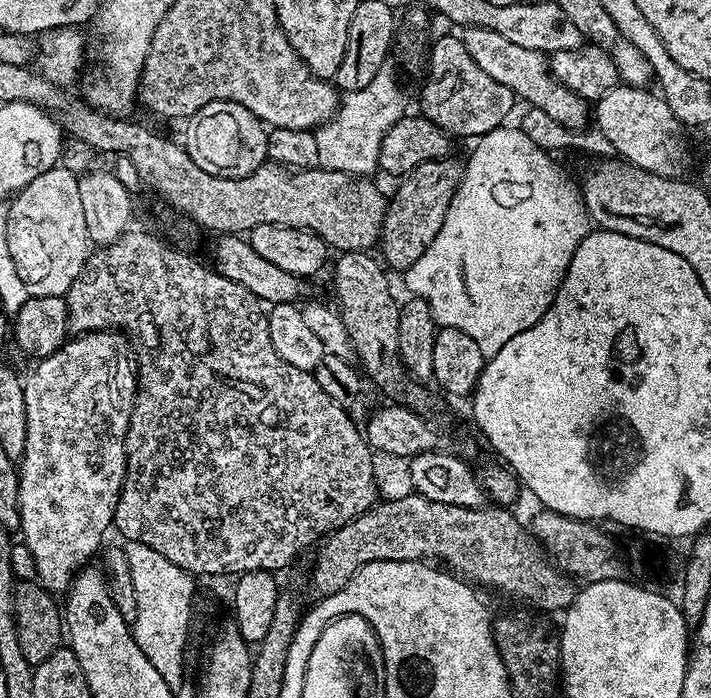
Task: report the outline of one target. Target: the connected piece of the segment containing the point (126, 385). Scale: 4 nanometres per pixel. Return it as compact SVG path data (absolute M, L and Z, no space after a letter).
M119 330L107 332L85 332L71 337L52 356L45 356L39 361L40 364L28 380L23 381L24 397L26 398L26 450L24 457L18 461L20 473L20 530L19 535L24 536L24 544L32 555L32 564L36 567L35 579L46 591L53 594L67 593L72 587L72 578L89 563L92 555L101 551L105 543L104 535L108 528L113 527L116 519L116 503L120 497L120 491L124 485L124 475L128 473L128 455L124 449L124 439L128 433L128 423L132 407L136 401L136 386L138 383L138 372L134 367L133 357L130 355L130 340Z

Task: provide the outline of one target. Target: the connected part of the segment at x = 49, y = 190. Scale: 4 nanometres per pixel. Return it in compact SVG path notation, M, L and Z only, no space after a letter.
M59 164L34 178L34 181L28 183L8 204L6 222L8 250L16 271L33 296L65 297L90 255L86 214L83 213L79 185L77 173L66 170L64 165Z

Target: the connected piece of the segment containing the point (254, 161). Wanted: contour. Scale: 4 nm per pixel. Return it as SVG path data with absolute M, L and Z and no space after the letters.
M210 102L192 115L186 127L188 129L182 137L184 149L197 166L206 170L206 174L242 178L265 163L269 129L254 114L250 114L246 106L238 106L238 102Z

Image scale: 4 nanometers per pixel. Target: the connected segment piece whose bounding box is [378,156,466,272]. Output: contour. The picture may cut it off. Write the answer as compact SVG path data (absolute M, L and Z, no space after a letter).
M447 156L442 159L432 159L416 166L397 183L399 184L396 196L391 197L385 209L383 229L380 232L378 250L383 263L405 272L424 252L430 243L438 236L438 231L445 222L446 212L450 208L454 194L464 177L465 163Z

